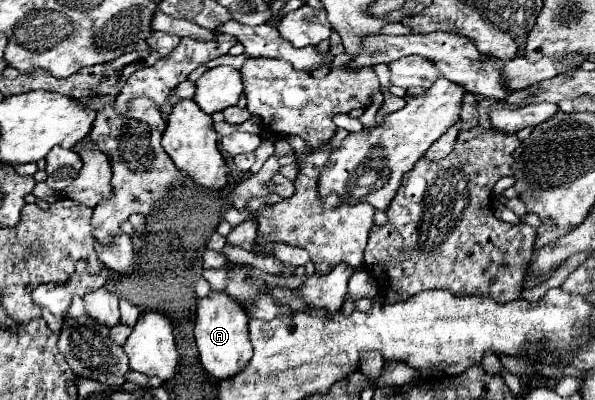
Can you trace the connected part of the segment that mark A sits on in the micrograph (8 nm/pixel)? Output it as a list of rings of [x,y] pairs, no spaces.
[[[210,292],[196,304],[194,338],[204,370],[216,380],[228,380],[248,366],[252,358],[252,346],[248,338],[248,314],[226,292]]]

